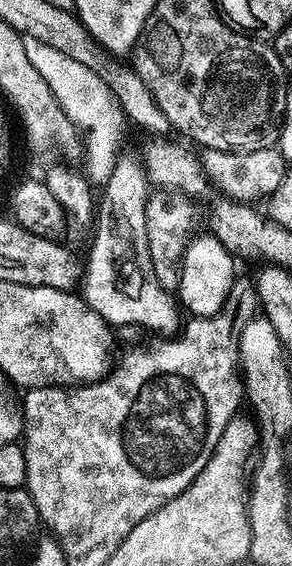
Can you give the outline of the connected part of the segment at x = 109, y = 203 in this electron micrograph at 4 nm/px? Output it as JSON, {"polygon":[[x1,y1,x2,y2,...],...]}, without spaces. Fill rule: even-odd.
{"polygon":[[118,156,113,162,109,177,103,182,105,189,99,193,95,205,95,224,93,229,93,246,89,249,89,262,83,265,83,298,90,308,94,309,110,326,143,325,147,329,158,329,161,335,174,334,181,325,179,305,171,294,155,279,151,267,151,251,147,251,147,219,145,212,151,204,149,189,151,182,144,164,133,157]]}

